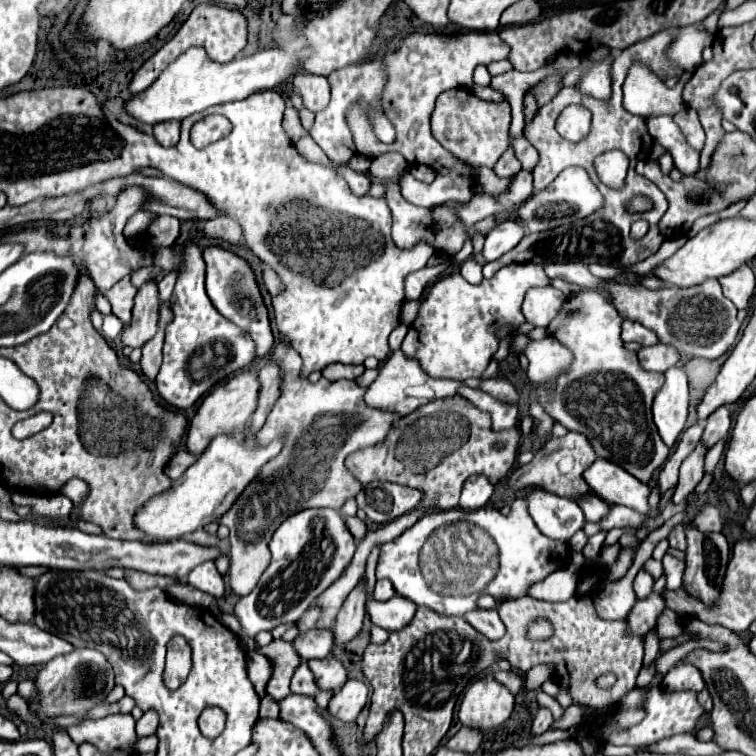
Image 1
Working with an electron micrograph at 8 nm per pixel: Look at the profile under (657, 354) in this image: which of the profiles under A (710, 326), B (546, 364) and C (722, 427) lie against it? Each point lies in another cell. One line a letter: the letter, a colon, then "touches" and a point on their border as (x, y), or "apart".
A: touches (672, 345)
B: apart
C: apart

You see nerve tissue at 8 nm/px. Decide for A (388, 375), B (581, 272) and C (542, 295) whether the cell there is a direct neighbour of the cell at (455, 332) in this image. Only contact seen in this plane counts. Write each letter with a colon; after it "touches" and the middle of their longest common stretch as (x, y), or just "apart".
A: touches (424, 369)
B: touches (545, 272)
C: touches (524, 297)

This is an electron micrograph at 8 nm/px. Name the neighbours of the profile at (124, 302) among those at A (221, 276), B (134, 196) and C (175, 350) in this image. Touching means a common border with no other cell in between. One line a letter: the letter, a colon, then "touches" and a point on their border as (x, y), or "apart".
A: apart
B: touches (116, 283)
C: apart

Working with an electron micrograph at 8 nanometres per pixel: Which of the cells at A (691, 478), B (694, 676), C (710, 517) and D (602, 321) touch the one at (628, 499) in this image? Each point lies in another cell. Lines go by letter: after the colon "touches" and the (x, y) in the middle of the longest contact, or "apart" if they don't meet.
A: apart
B: apart
C: apart
D: touches (623, 469)

